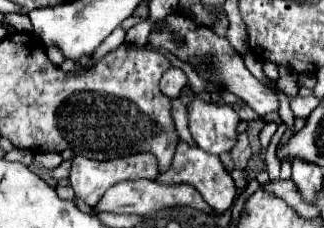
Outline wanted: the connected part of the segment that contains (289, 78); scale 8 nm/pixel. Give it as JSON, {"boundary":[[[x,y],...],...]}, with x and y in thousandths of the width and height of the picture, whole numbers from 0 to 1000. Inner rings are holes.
{"boundary":[[[873,285],[858,289],[864,338],[855,351],[855,377],[892,425],[914,425],[923,386],[917,377],[920,325],[901,320]]]}

